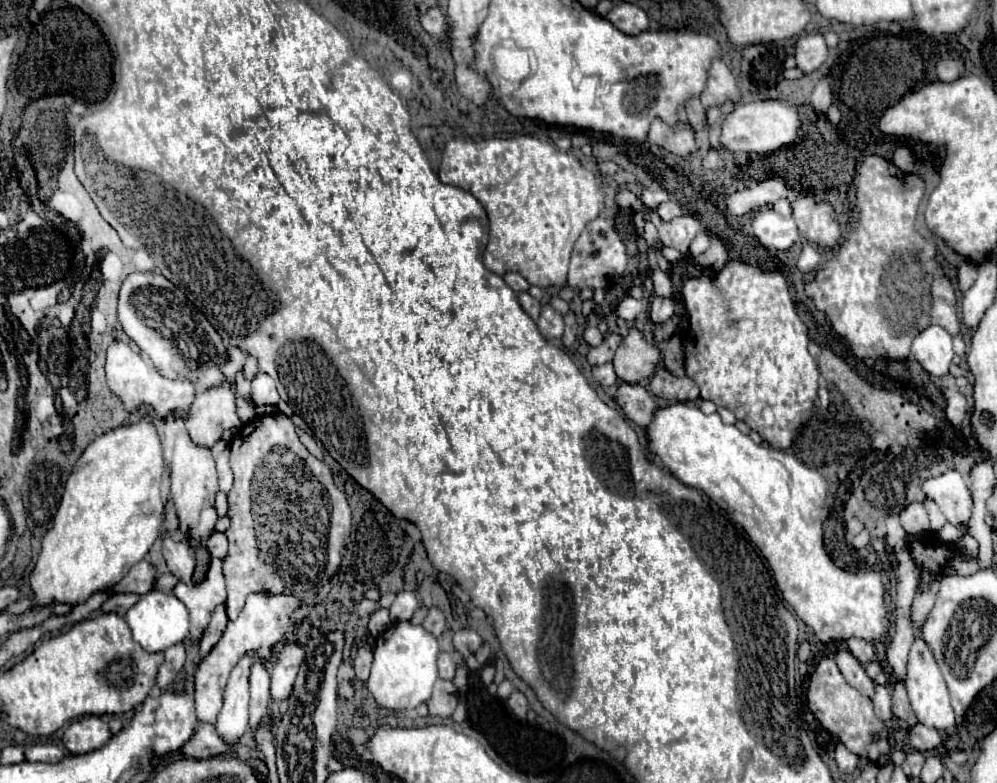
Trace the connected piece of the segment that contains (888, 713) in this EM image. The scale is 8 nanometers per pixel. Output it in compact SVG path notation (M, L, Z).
M874 682L874 696L872 696L872 702L874 702L874 710L876 710L876 716L880 720L890 720L892 718L892 710L890 710L890 692L886 690L886 686L880 686Z

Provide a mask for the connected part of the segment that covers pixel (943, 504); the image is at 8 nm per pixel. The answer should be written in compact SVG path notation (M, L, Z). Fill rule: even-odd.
M946 472L942 476L930 478L922 484L924 494L934 500L946 520L954 526L964 526L972 514L972 494L960 472Z

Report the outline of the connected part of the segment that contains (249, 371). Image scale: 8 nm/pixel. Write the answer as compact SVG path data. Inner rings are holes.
M246 356L246 362L242 366L242 372L244 372L244 378L248 382L252 382L256 378L256 374L258 374L258 362L256 362L254 356Z

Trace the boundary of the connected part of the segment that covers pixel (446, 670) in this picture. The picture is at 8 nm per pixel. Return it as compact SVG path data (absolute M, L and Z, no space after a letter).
M440 652L440 656L438 656L438 672L440 672L440 678L442 680L452 680L454 678L454 670L456 670L456 664L454 664L452 656L448 652Z

